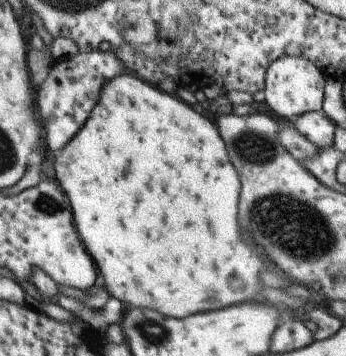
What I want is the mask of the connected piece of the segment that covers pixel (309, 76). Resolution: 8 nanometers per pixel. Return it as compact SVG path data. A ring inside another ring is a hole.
M279 57L267 68L264 81L265 104L275 115L289 120L307 112L322 111L326 79L320 68L304 57Z

